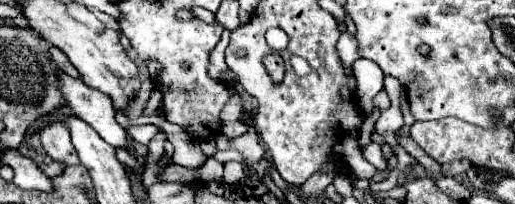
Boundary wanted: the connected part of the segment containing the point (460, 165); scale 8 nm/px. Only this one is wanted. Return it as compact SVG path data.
M463 159L443 164L441 170L444 176L455 177L456 175L467 172L467 170L471 167L471 162L467 159Z

